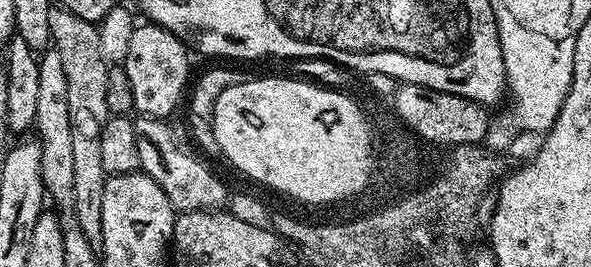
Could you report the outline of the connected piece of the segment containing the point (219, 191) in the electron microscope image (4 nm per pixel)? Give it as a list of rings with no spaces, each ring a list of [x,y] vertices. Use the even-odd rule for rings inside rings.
[[[137,115],[134,123],[140,168],[147,176],[154,178],[158,186],[162,186],[166,198],[170,198],[177,213],[220,210],[229,203],[230,191],[227,186],[198,157],[191,156],[188,150],[174,142],[171,123],[167,119]]]

